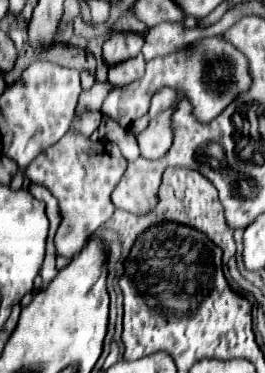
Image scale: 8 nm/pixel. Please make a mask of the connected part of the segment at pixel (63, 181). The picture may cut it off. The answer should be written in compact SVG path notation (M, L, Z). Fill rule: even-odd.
M70 130L62 140L54 146L46 148L46 152L38 154L30 166L26 168L26 178L32 184L40 184L52 192L52 196L60 204L60 226L54 236L56 254L70 260L74 258L88 238L112 218L114 204L110 200L112 190L122 180L128 160L122 156L118 146L112 142L92 142L90 138L82 136L80 132Z

